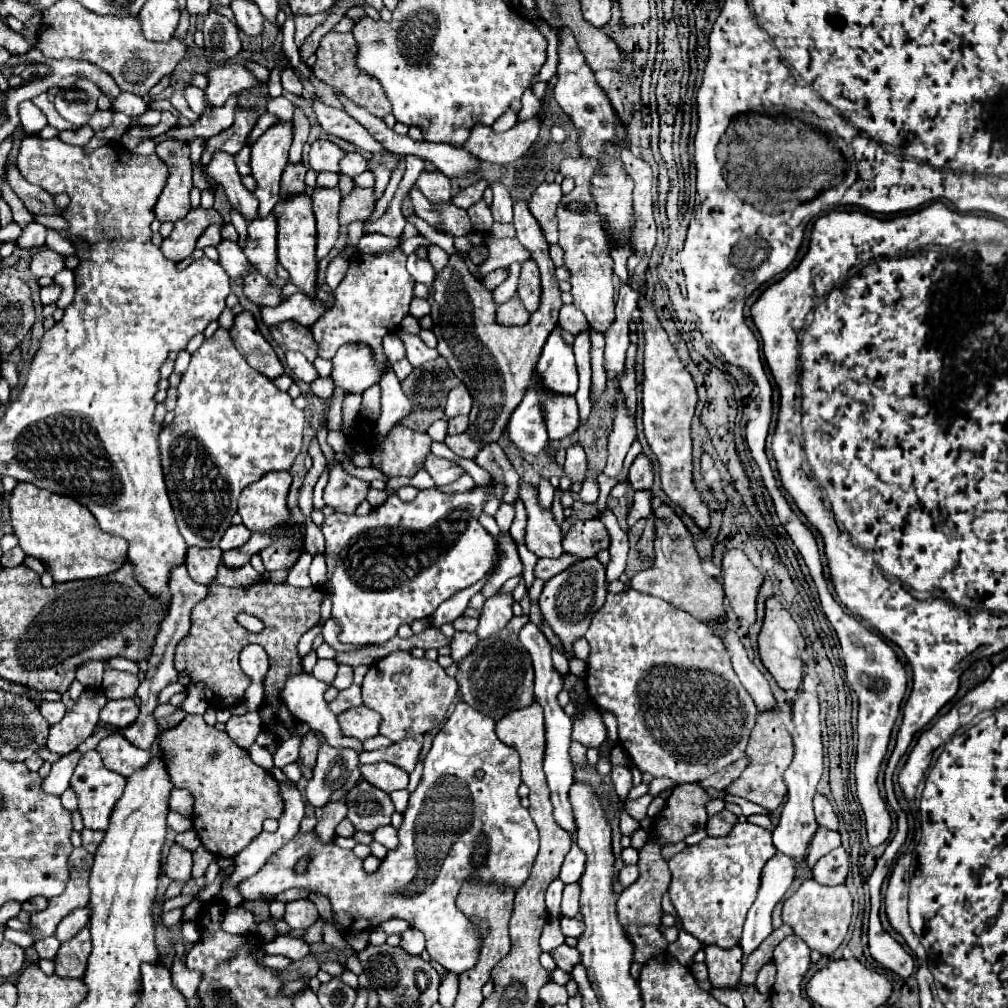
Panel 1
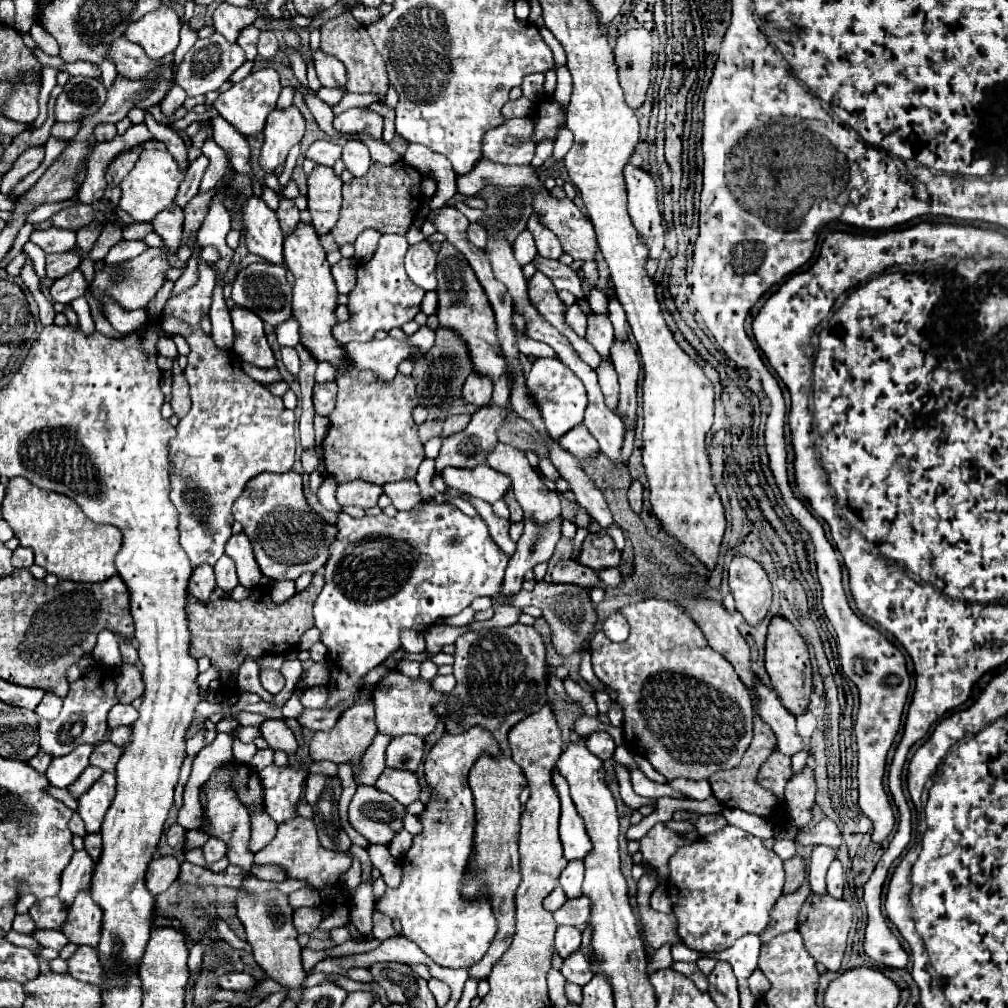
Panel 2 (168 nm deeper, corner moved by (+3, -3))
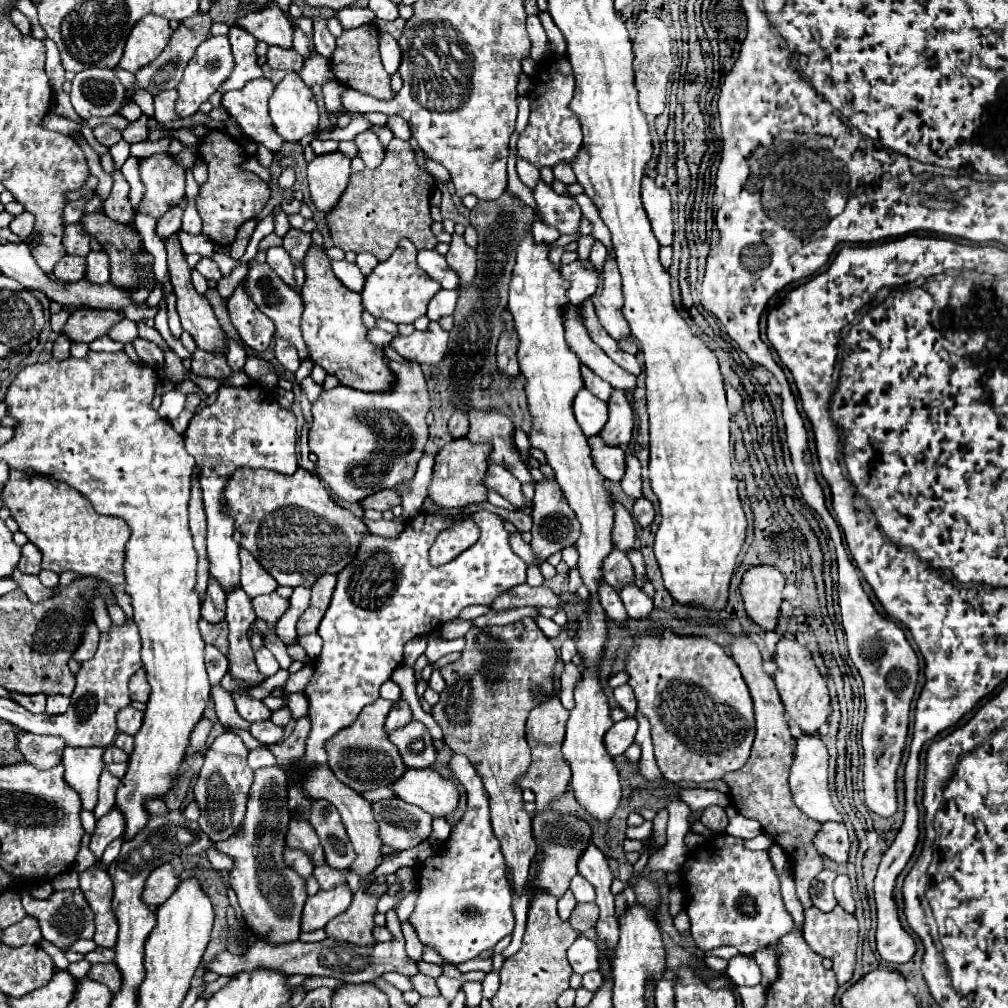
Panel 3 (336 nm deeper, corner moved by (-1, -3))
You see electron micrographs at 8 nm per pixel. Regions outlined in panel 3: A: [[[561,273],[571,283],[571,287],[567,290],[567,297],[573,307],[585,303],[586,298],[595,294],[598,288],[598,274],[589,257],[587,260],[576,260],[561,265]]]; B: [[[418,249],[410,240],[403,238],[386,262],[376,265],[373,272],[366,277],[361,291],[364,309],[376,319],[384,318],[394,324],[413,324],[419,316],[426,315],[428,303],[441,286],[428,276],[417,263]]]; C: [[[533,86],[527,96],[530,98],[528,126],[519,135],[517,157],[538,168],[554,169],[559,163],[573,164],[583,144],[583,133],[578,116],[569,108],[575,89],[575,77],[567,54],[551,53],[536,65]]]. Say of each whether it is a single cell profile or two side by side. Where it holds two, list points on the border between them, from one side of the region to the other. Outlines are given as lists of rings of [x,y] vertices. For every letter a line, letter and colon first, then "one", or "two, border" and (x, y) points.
A: one
B: one
C: one

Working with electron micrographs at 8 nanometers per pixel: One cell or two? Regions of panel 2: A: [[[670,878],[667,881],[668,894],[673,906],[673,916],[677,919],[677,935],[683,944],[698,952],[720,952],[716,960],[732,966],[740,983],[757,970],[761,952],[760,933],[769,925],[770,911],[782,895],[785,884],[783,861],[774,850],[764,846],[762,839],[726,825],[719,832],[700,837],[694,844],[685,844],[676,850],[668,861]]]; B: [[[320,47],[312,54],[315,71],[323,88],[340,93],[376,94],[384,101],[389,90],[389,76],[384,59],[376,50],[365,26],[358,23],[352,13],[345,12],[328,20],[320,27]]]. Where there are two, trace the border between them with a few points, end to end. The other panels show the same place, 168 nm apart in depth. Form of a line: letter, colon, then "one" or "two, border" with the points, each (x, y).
A: two, border (759, 935), (752, 932), (744, 933), (720, 952)
B: two, border (319, 48), (323, 53), (333, 55), (343, 65), (346, 75), (345, 89), (347, 91)

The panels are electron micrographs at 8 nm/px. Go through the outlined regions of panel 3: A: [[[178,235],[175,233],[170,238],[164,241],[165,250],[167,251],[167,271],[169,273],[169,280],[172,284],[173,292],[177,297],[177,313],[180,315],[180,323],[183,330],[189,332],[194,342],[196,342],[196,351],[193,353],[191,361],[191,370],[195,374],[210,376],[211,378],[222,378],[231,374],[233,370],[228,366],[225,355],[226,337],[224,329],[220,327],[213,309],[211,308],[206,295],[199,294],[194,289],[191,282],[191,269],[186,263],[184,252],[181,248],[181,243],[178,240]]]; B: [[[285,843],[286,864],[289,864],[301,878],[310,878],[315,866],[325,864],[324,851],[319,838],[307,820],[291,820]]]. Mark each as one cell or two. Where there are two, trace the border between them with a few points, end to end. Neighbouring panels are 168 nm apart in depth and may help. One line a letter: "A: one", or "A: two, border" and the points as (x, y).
A: two, border (197, 349), (201, 348), (224, 355)
B: two, border (287, 850), (289, 848), (301, 848), (310, 856), (311, 861), (315, 865)

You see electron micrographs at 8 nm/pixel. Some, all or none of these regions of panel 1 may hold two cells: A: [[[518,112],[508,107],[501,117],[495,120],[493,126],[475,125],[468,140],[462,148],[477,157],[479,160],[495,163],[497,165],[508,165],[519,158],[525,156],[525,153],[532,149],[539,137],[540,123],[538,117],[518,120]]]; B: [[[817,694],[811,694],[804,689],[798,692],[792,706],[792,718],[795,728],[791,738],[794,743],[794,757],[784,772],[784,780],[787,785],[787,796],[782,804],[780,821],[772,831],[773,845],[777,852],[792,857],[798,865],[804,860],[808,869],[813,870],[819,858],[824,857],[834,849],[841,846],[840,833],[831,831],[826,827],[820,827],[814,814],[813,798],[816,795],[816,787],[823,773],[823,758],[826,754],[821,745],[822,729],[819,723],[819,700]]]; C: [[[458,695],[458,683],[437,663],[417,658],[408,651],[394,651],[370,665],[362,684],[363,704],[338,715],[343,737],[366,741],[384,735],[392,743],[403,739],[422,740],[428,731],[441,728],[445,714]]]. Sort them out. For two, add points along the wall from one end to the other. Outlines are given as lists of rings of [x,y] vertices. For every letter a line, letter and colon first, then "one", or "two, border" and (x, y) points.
A: two, border (518, 120), (502, 132), (497, 132), (491, 128)
B: two, border (819, 827), (810, 838), (804, 859)
C: two, border (361, 704), (372, 708), (379, 714), (381, 720), (378, 731), (380, 733)

